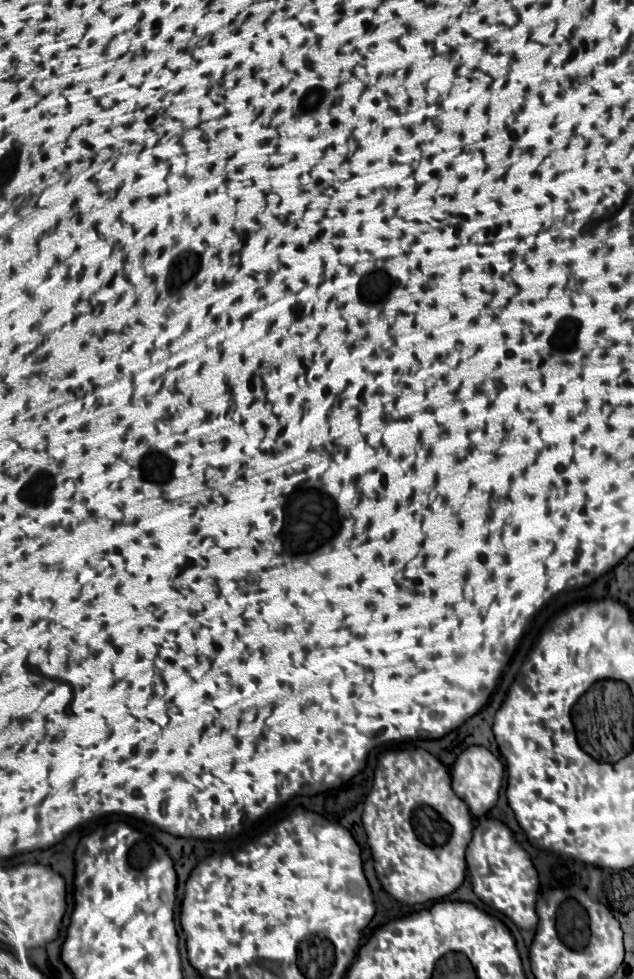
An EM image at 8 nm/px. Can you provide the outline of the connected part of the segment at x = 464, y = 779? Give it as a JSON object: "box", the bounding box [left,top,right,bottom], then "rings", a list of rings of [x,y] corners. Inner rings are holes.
{"box":[450,745,504,817],"rings":[[[472,745],[472,747],[464,749],[464,751],[456,757],[450,775],[452,775],[452,789],[454,789],[454,793],[456,793],[460,799],[464,799],[464,803],[468,803],[468,809],[472,811],[472,815],[480,817],[480,815],[488,813],[488,811],[496,805],[496,801],[498,801],[498,791],[500,791],[500,787],[502,787],[504,765],[502,765],[502,761],[500,761],[496,755],[492,755],[486,747]]]}

